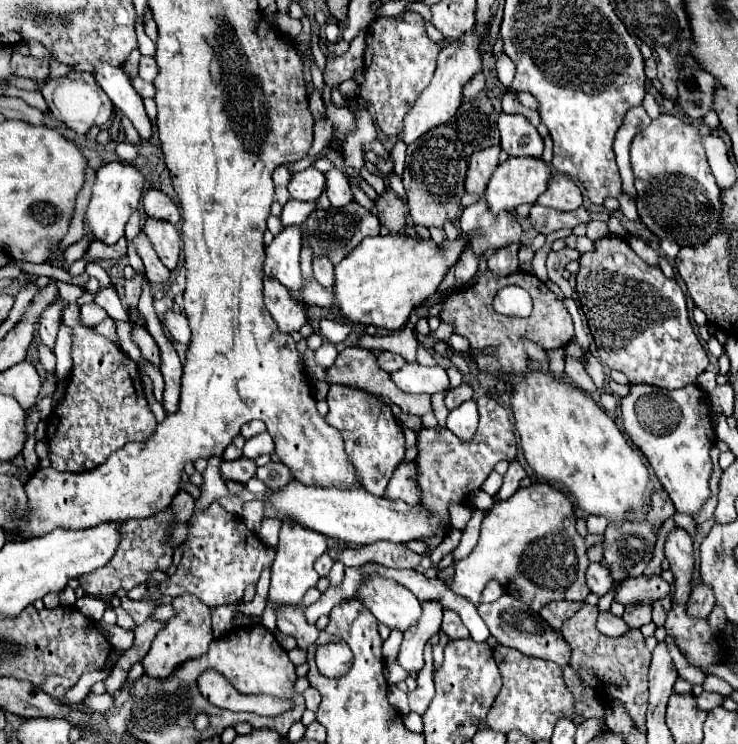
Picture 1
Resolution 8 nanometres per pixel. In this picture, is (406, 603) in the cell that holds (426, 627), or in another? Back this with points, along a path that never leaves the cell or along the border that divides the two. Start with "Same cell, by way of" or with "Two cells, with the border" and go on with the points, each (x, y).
Two cells, with the border (403, 634), (410, 627), (412, 627), (412, 625), (415, 625), (420, 620), (421, 614), (423, 613), (422, 604)

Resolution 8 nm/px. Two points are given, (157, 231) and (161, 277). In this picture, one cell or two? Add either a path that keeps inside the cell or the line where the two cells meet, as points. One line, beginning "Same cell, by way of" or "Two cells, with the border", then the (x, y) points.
Two cells, with the border (142, 229), (148, 235), (162, 263), (173, 272)

